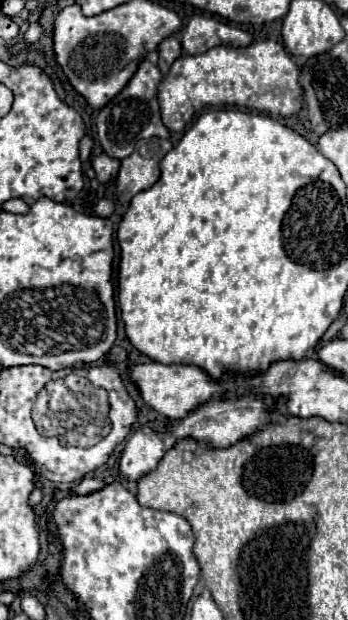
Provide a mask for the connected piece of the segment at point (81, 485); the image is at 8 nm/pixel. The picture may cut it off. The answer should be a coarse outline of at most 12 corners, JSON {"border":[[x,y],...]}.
{"border":[[85,477],[73,491],[77,495],[89,495],[99,491],[105,483],[95,477]]}

